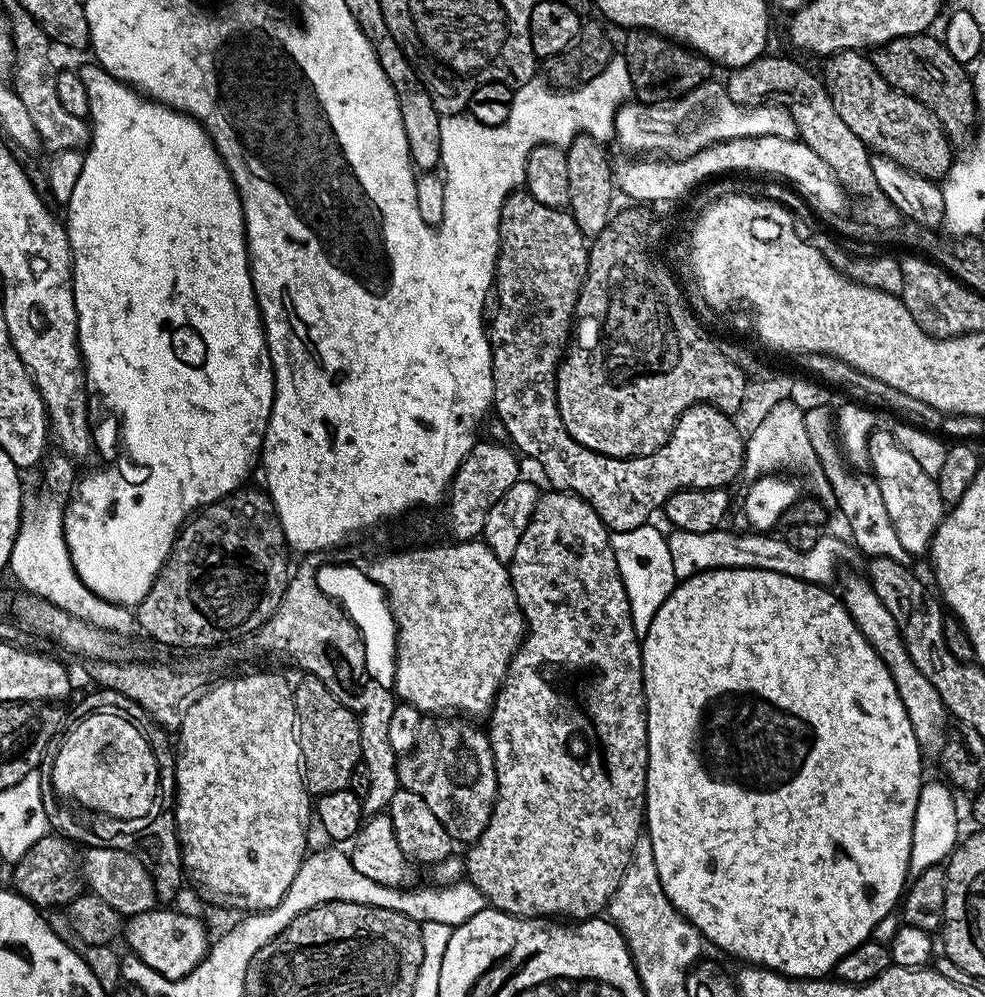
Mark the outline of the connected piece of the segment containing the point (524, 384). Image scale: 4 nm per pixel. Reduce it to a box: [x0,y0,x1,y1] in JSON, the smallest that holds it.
[487,190,744,532]

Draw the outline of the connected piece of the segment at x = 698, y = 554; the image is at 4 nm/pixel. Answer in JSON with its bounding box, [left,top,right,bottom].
[667,530,850,585]

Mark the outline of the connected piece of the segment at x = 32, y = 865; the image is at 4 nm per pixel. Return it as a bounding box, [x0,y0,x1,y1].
[10,834,86,910]

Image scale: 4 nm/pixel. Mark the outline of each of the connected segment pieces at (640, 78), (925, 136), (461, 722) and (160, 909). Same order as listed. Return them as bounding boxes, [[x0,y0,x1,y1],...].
[[622,30,714,104],[823,51,954,180],[398,718,496,846],[122,906,210,980]]

